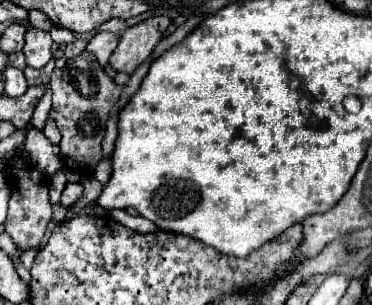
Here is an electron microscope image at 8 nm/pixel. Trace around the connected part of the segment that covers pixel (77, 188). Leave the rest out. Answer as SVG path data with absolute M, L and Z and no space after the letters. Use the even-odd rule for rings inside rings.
M66 184L64 192L62 192L62 198L60 198L60 204L68 208L68 206L72 206L80 196L82 196L82 184Z

